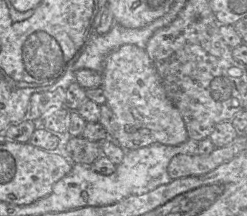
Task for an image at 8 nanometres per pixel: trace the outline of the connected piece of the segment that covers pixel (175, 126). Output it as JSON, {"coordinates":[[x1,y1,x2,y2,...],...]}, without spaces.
{"coordinates":[[130,44,120,46,107,56,101,75,106,104,117,122,114,141,124,150,152,144,178,146,189,139,183,117,167,96,157,68,145,49]]}

